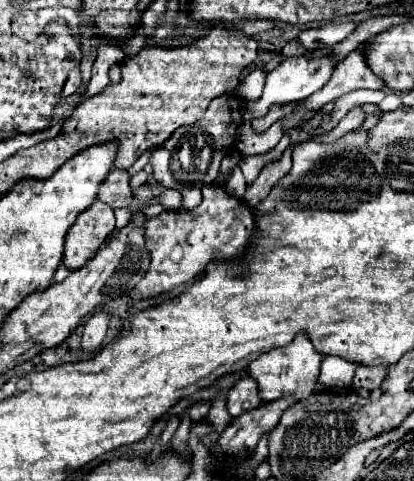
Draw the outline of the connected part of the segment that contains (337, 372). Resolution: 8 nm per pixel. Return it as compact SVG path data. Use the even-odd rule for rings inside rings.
M326 356L322 360L322 366L320 366L320 376L318 376L318 382L334 388L342 388L342 386L350 386L352 378L354 378L354 370L356 370L356 362L350 362L350 360L344 360L344 358L338 358L338 356Z

